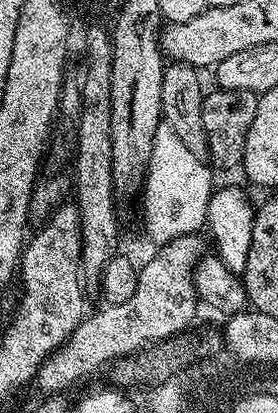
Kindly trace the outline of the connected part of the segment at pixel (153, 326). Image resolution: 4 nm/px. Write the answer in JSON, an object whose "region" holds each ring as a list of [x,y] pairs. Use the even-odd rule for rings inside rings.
{"region":[[[189,234],[157,247],[153,251],[155,254],[146,263],[141,263],[136,284],[136,296],[131,296],[125,304],[106,306],[101,308],[102,310],[96,311],[95,314],[93,311],[89,316],[83,318],[82,323],[72,332],[72,336],[68,336],[66,343],[56,353],[46,358],[38,370],[36,386],[43,390],[41,393],[47,396],[69,391],[68,388],[73,382],[88,374],[96,373],[98,369],[101,371],[115,358],[126,357],[151,343],[164,341],[165,338],[183,333],[189,327],[186,325],[193,320],[194,313],[200,310],[198,293],[194,287],[194,266],[204,254],[200,239],[198,234]]]}

